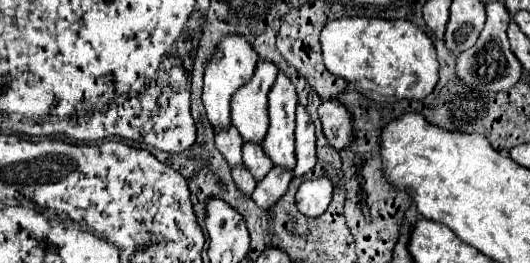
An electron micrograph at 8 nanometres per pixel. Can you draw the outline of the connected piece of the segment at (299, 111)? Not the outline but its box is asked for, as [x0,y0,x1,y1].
[294,104,316,176]

